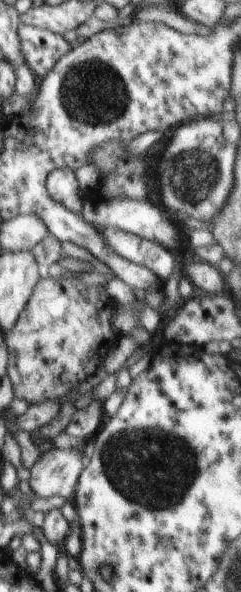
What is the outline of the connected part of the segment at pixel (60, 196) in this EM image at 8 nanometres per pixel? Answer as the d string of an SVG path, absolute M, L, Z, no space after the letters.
M65 167L51 172L46 180L46 188L52 200L79 214L84 193L79 189L73 170Z

